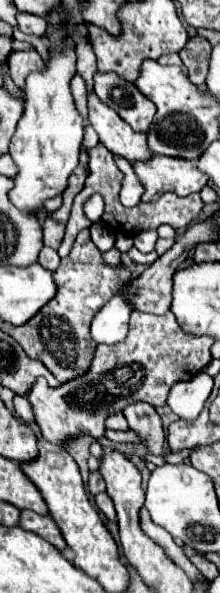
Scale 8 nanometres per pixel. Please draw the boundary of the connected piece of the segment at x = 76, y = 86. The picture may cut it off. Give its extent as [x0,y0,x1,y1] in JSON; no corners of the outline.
[71,73,85,109]

